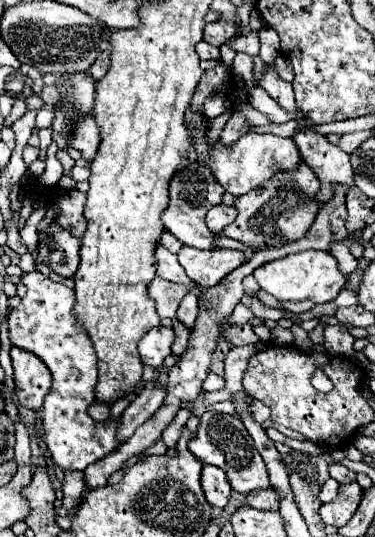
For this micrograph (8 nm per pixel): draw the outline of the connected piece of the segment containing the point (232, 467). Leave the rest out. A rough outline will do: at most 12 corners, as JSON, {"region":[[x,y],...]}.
{"region":[[206,411],[188,449],[232,489],[270,485],[236,415]]}

